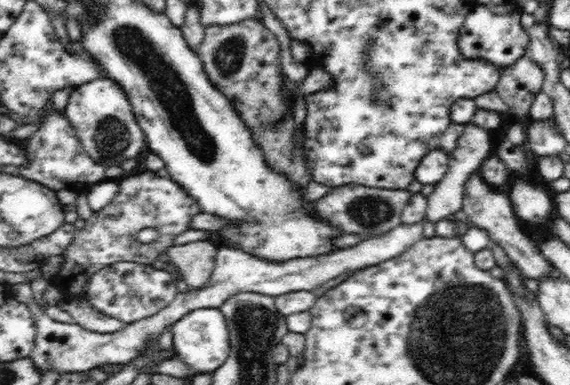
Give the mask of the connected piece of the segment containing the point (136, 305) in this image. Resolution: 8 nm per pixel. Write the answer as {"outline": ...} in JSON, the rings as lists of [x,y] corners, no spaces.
{"outline":[[[116,262],[91,275],[85,286],[86,300],[97,312],[122,322],[135,323],[166,308],[177,297],[176,282],[171,273],[136,262]]]}

